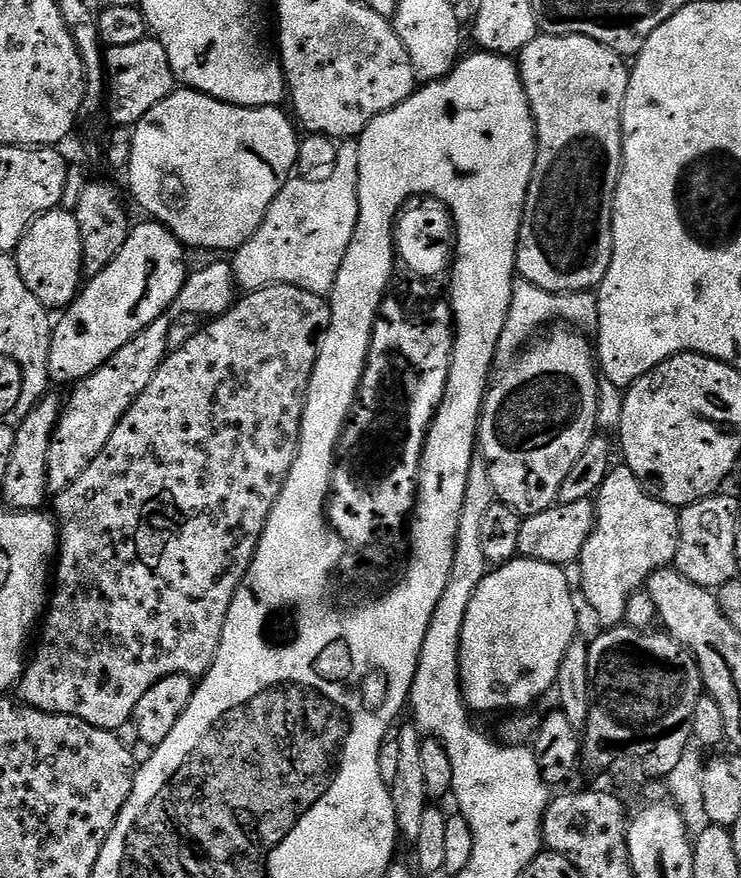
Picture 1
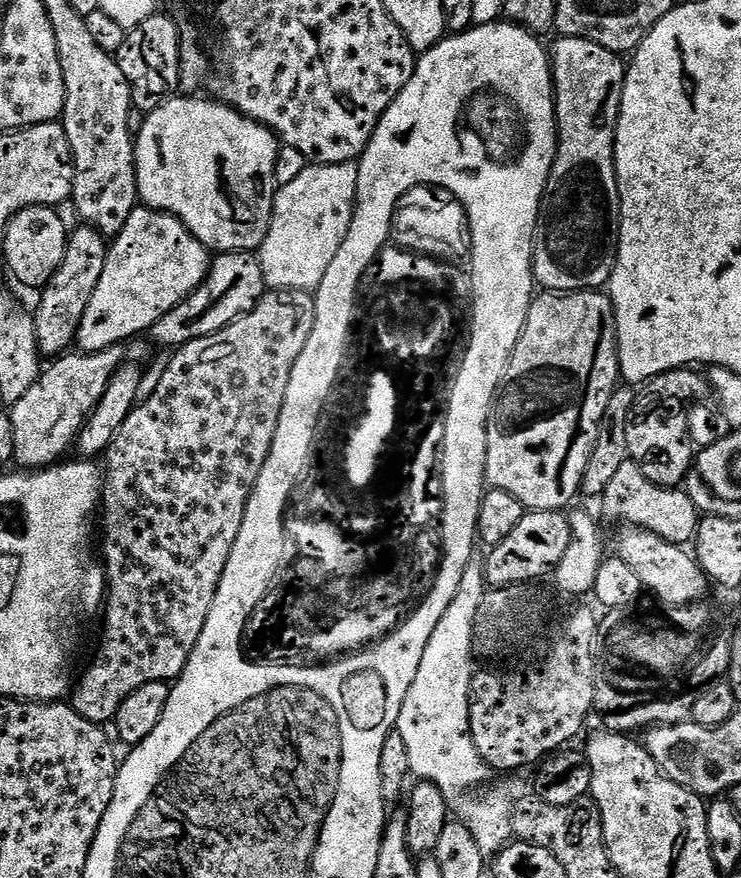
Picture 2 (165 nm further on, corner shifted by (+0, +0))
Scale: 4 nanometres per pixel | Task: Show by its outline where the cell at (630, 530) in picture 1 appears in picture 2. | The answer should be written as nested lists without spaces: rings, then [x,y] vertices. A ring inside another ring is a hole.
[[[628,459],[626,466],[622,466],[616,472],[614,479],[610,481],[610,486],[606,486],[602,503],[604,503],[604,512],[610,519],[624,520],[620,522],[634,528],[650,530],[658,534],[658,538],[666,538],[666,542],[671,544],[688,546],[695,541],[696,528],[700,525],[702,512],[698,504],[696,509],[695,502],[680,491],[684,490],[679,487],[663,488],[650,482],[650,478],[642,474],[640,467]]]

